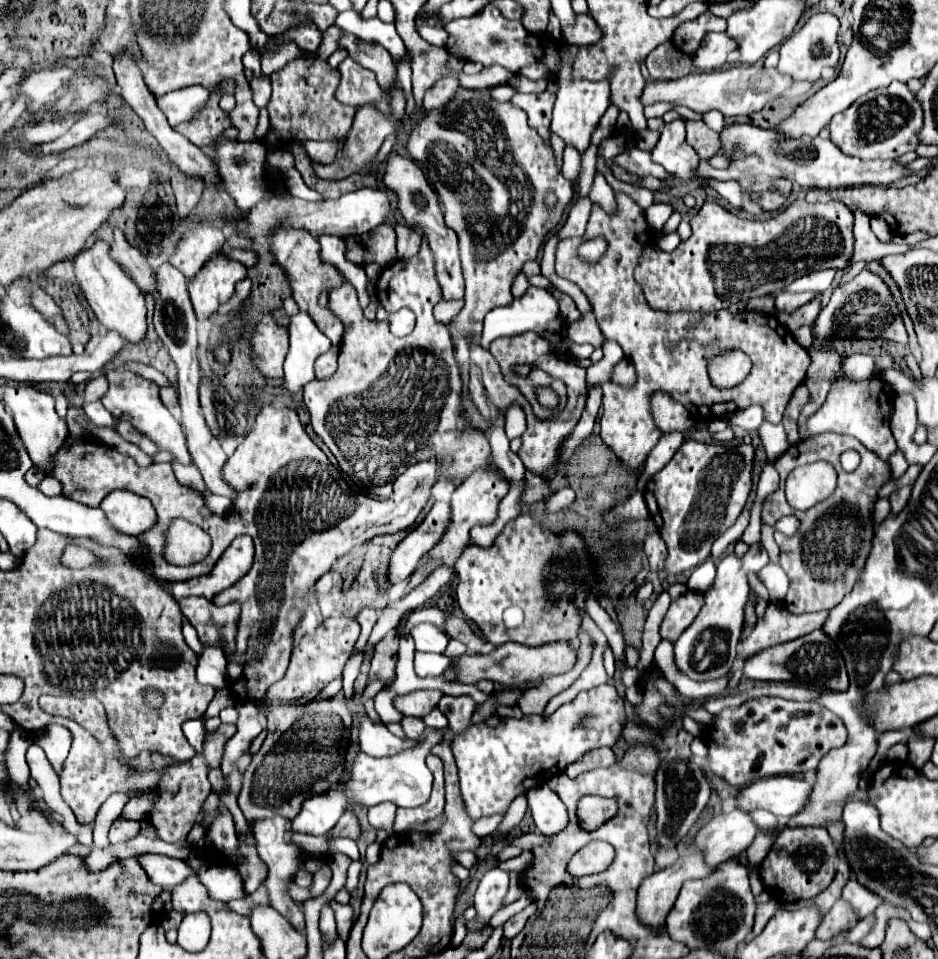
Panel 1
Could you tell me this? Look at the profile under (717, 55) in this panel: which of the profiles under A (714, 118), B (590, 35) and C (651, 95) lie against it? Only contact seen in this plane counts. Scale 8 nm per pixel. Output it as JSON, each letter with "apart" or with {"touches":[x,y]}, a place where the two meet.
{"A":"apart","B":"apart","C":{"touches":[710,69]}}

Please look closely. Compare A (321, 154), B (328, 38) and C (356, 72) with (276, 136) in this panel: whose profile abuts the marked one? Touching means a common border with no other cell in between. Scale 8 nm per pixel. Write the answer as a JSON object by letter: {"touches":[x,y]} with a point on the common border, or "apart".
{"A":{"touches":[315,140]},"B":{"touches":[317,59]},"C":{"touches":[337,88]}}

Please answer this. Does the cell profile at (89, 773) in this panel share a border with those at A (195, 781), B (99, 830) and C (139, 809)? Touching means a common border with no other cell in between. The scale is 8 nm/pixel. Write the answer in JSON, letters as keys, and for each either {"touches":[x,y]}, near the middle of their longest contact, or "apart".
{"A":{"touches":[141,772]},"B":{"touches":[106,799]},"C":{"touches":[140,793]}}

